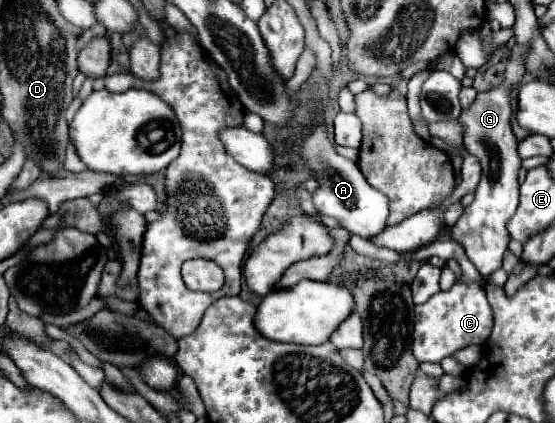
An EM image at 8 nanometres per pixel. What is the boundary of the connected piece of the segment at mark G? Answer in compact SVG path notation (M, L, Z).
M520 46L512 48L510 62L506 66L506 82L498 90L488 90L476 96L474 104L460 114L460 122L464 124L464 146L470 154L474 154L480 164L482 172L488 174L488 180L480 180L476 188L474 202L464 210L460 220L452 228L452 238L466 250L466 256L472 260L476 270L482 276L492 274L502 266L502 254L508 248L508 230L506 222L516 212L518 206L518 170L520 170L520 158L516 154L516 138L512 134L510 116L510 88L518 84L524 76L524 62L522 62L524 50Z

